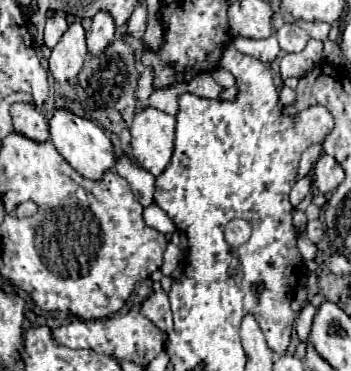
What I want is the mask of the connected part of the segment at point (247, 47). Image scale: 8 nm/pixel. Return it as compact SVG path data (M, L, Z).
M236 36L232 40L232 44L242 54L260 58L262 62L272 62L278 56L278 52L280 52L276 36L270 36L270 38L264 38L264 40L252 40L252 38L240 38L240 36Z

